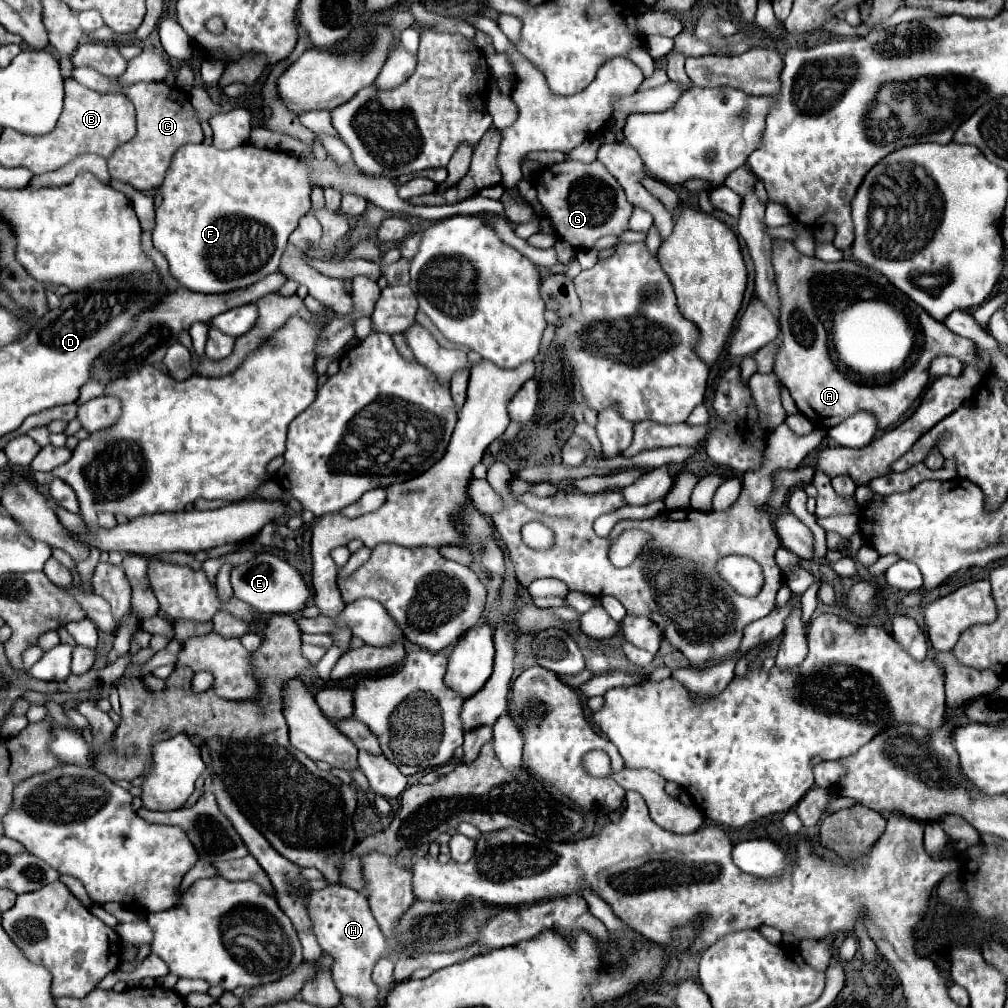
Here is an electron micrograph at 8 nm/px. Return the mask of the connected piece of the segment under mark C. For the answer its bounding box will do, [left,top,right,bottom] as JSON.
[71,66,203,192]

